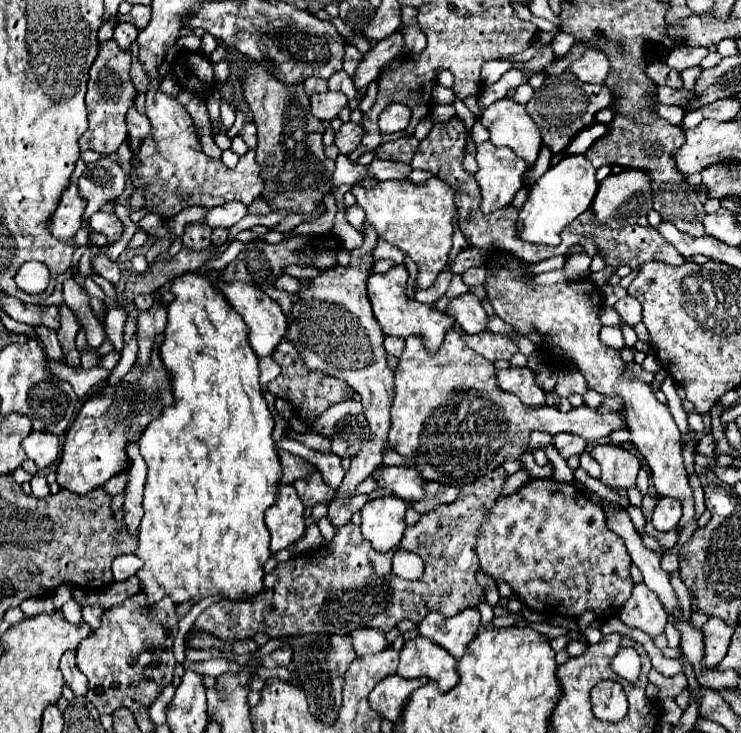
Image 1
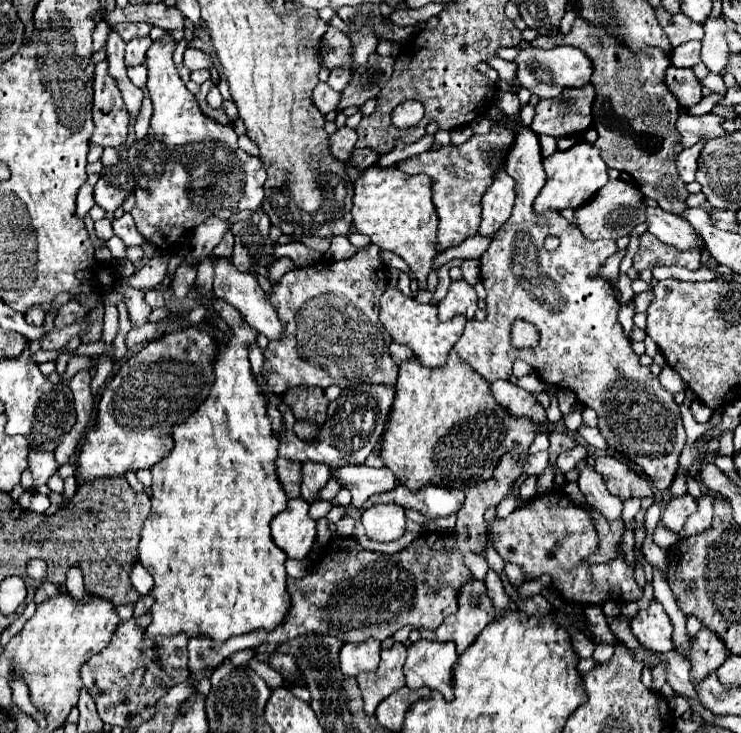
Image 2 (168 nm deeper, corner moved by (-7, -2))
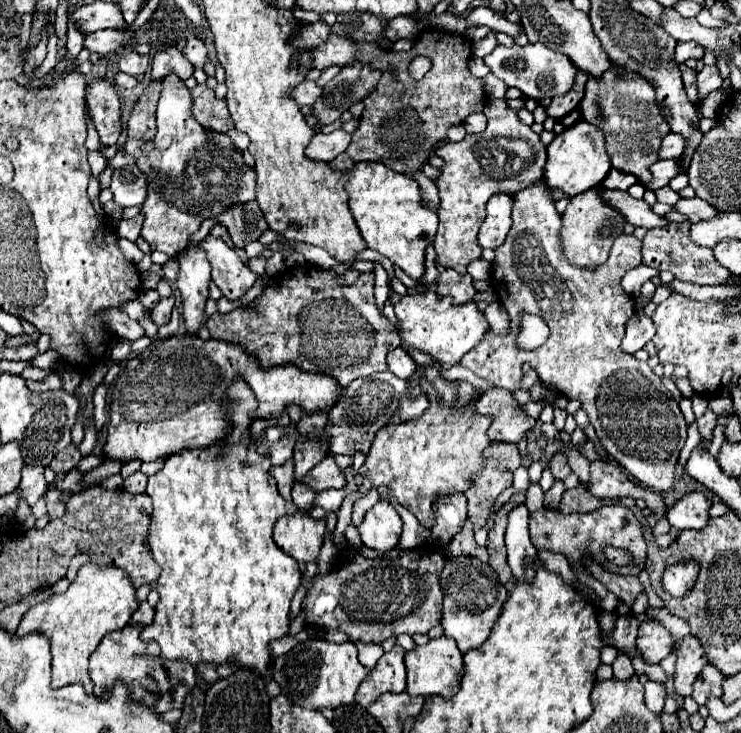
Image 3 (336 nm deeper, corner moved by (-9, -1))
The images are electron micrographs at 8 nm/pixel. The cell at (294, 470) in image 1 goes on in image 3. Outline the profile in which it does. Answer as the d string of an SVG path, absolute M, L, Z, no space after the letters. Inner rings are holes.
M293 460L285 462L283 466L273 466L269 470L271 476L275 476L277 480L277 486L279 486L279 492L285 500L291 500L291 488L295 484L295 476L293 476Z

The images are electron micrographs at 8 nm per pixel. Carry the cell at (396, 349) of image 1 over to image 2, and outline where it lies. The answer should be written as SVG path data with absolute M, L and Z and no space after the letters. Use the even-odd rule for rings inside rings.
M393 343L391 345L391 357L393 357L393 361L397 363L397 365L401 365L403 361L407 361L407 359L411 359L411 349L409 347L405 347L405 345L401 345L401 343Z

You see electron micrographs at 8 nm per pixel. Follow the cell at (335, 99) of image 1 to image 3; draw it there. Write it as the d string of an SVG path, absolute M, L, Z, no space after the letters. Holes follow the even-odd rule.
M301 82L299 86L293 88L293 92L289 94L299 106L313 106L313 100L317 100L317 96L321 96L321 88L315 82Z

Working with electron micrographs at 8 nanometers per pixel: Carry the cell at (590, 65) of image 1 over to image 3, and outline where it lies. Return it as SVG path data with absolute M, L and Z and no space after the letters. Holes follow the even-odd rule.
M539 42L527 44L527 46L513 44L511 48L499 44L491 54L483 58L483 62L491 68L491 74L501 78L507 86L519 88L527 98L535 98L535 100L563 96L573 86L573 78L577 74L577 68L569 58L549 50L545 44L539 44Z

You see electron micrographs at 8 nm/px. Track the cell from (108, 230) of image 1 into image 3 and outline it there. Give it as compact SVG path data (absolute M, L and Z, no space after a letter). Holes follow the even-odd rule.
M137 214L135 218L131 220L121 220L117 224L117 232L121 238L127 238L131 242L135 242L139 238L139 232L141 232L141 226L143 226L143 214Z

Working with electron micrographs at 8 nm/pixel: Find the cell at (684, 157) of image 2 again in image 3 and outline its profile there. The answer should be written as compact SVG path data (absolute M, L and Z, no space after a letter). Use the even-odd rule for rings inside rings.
M673 158L673 160L659 160L653 166L649 166L651 180L645 184L645 188L647 190L657 190L657 188L667 186L669 180L681 172L679 162L681 162L679 158Z

